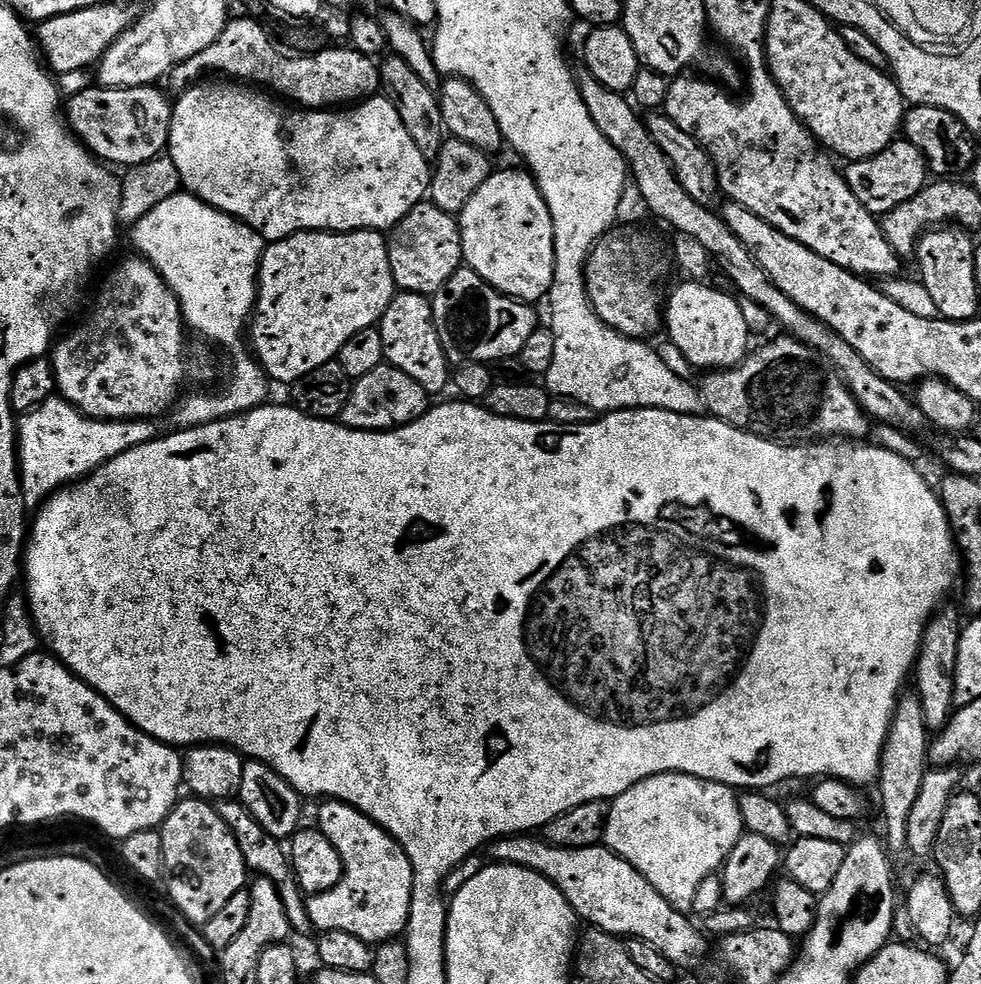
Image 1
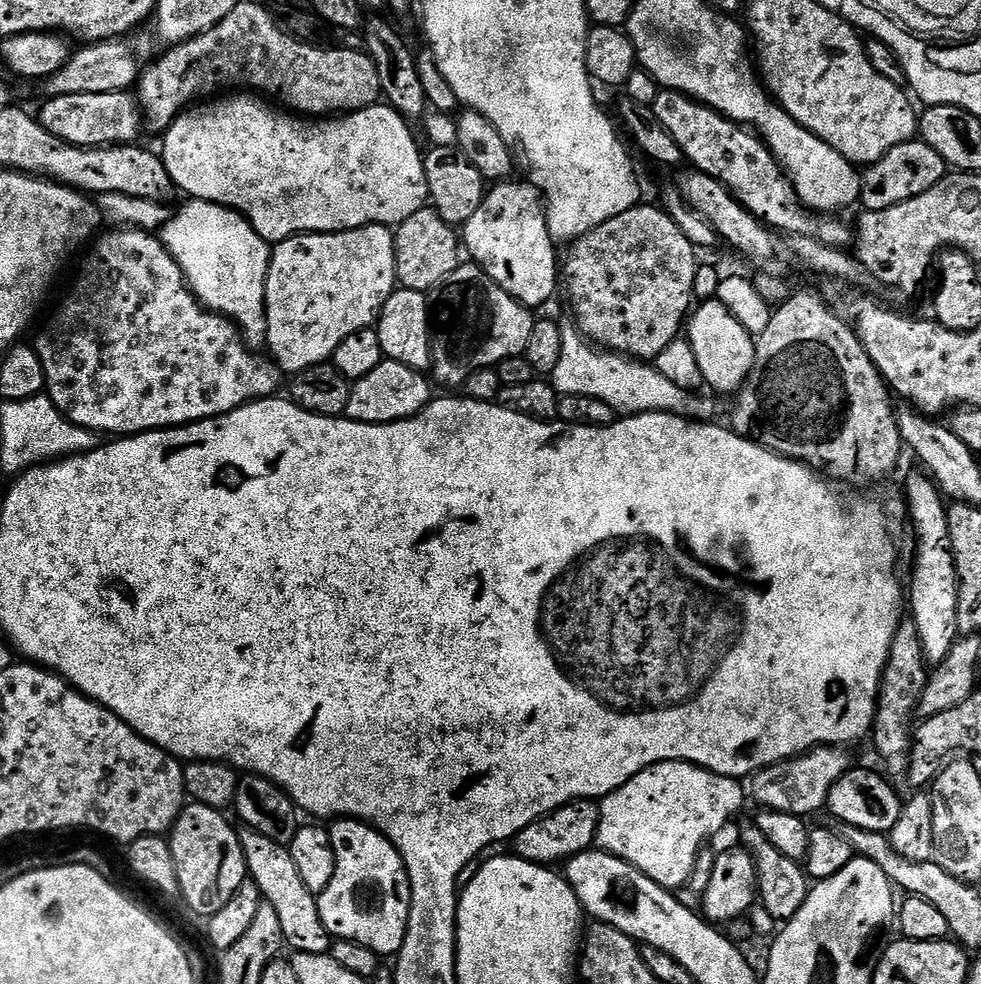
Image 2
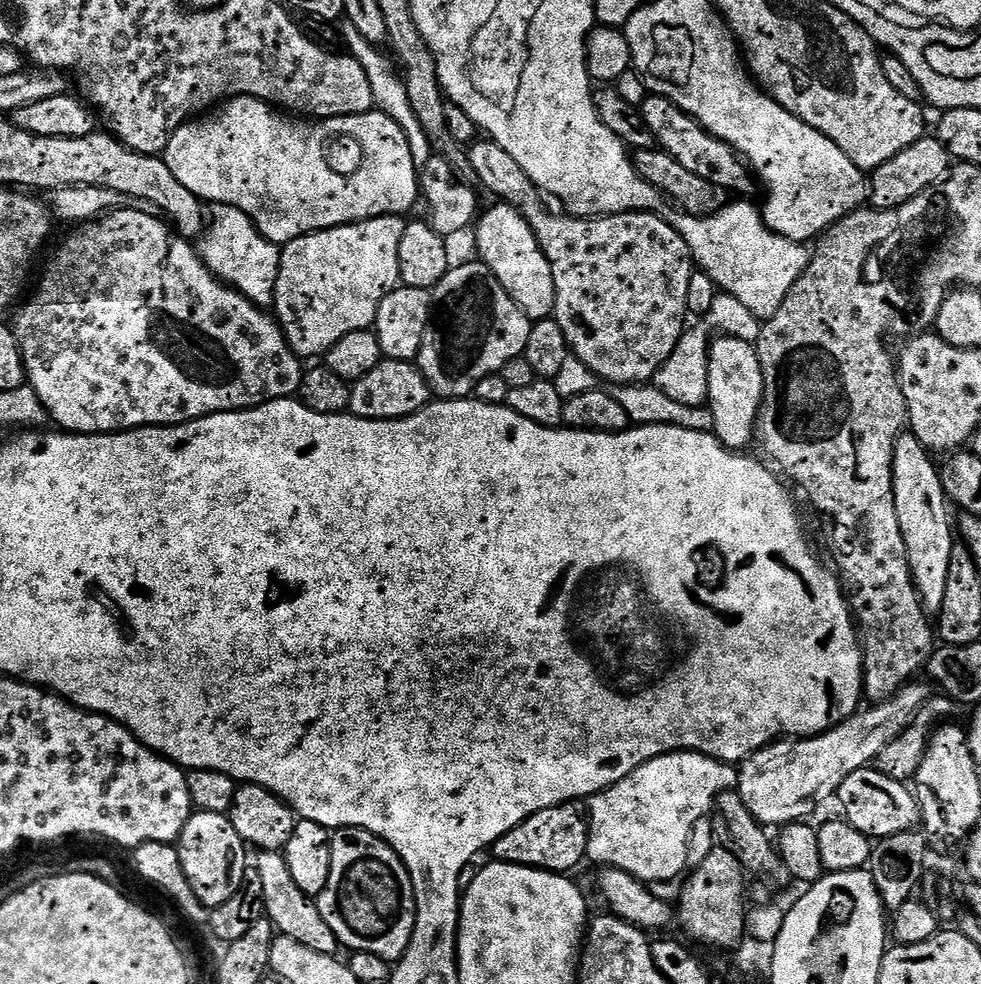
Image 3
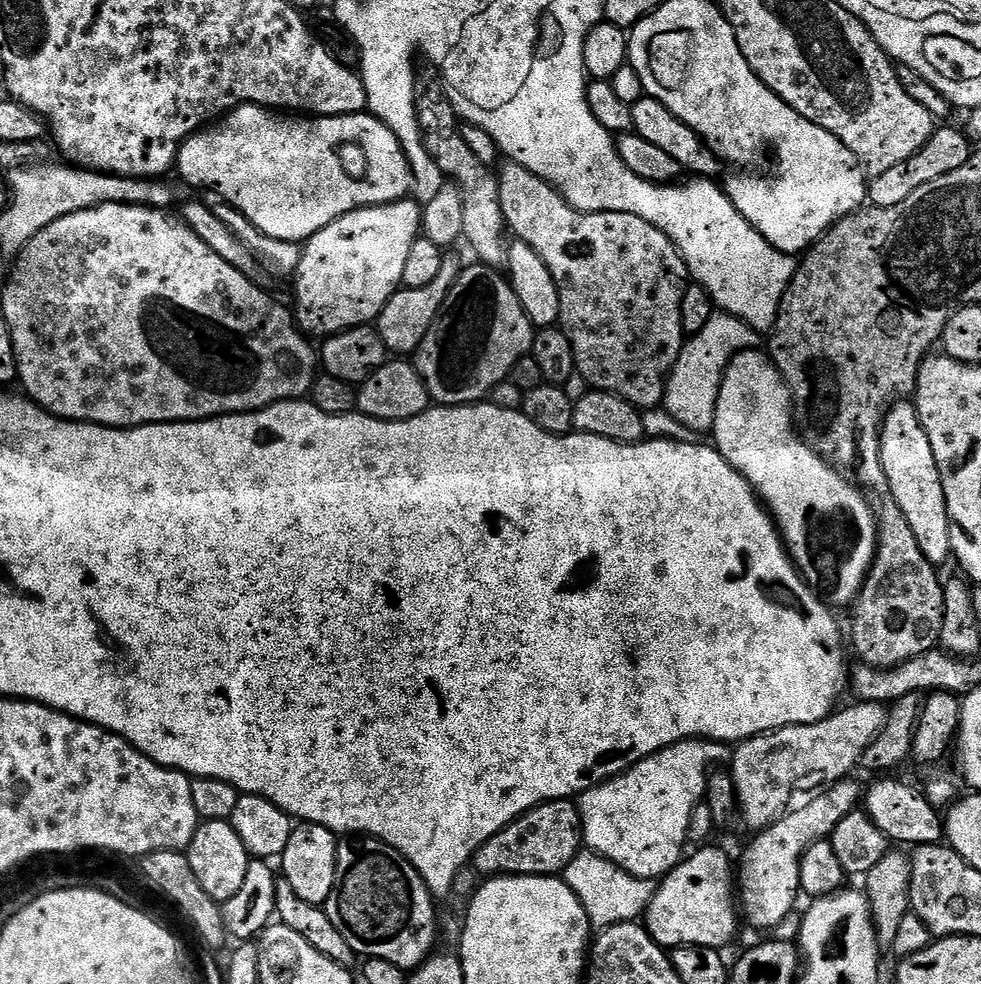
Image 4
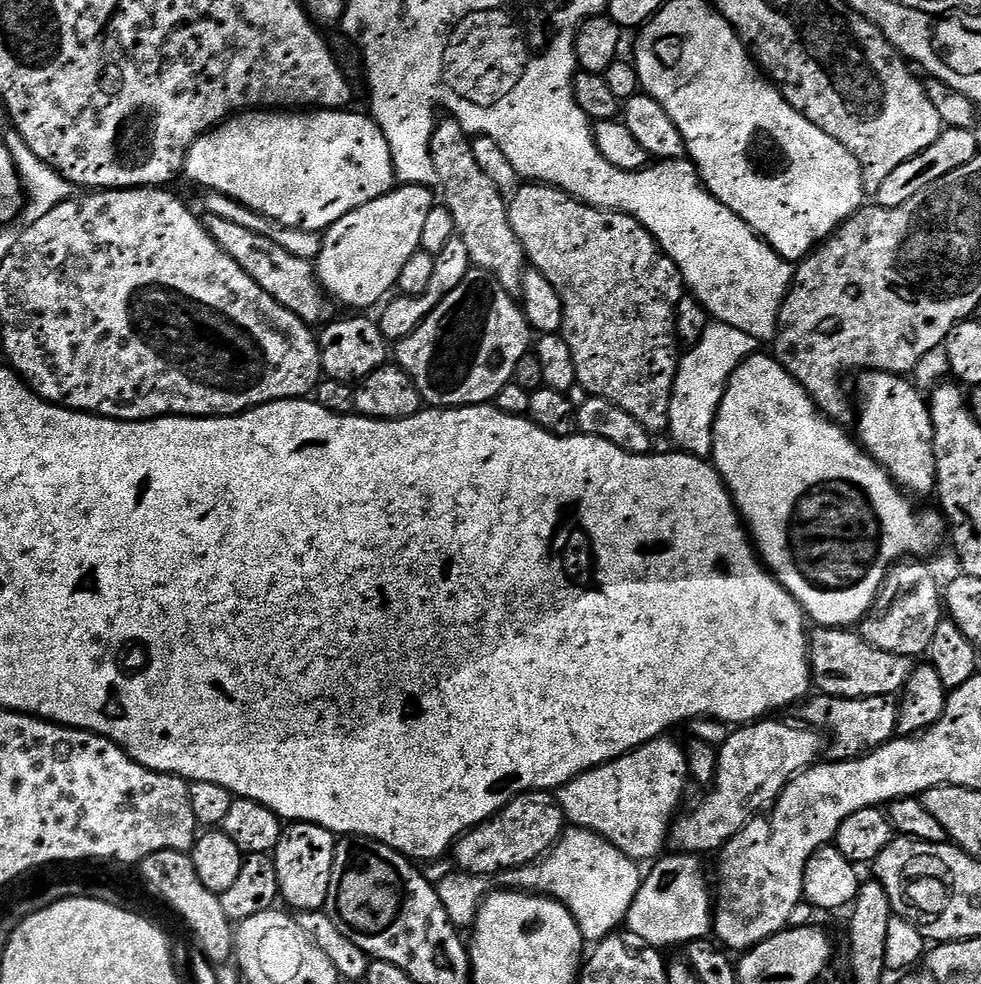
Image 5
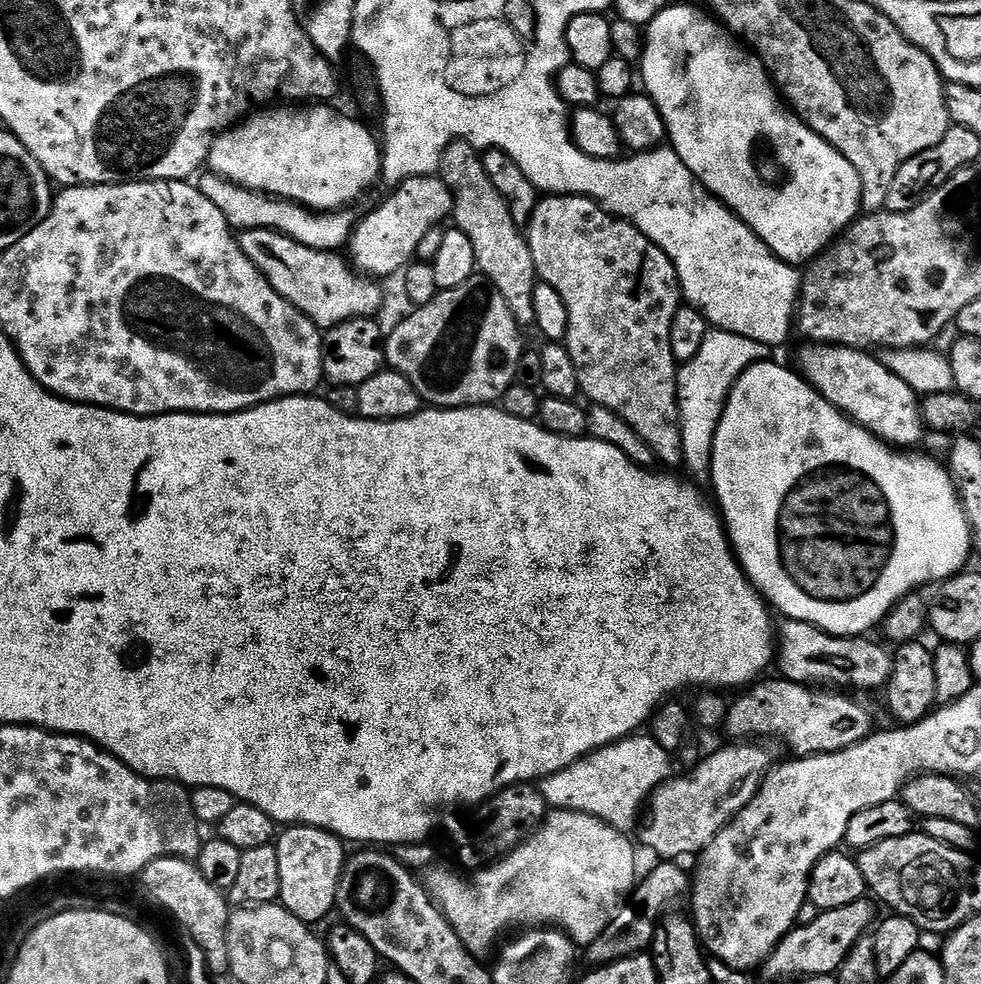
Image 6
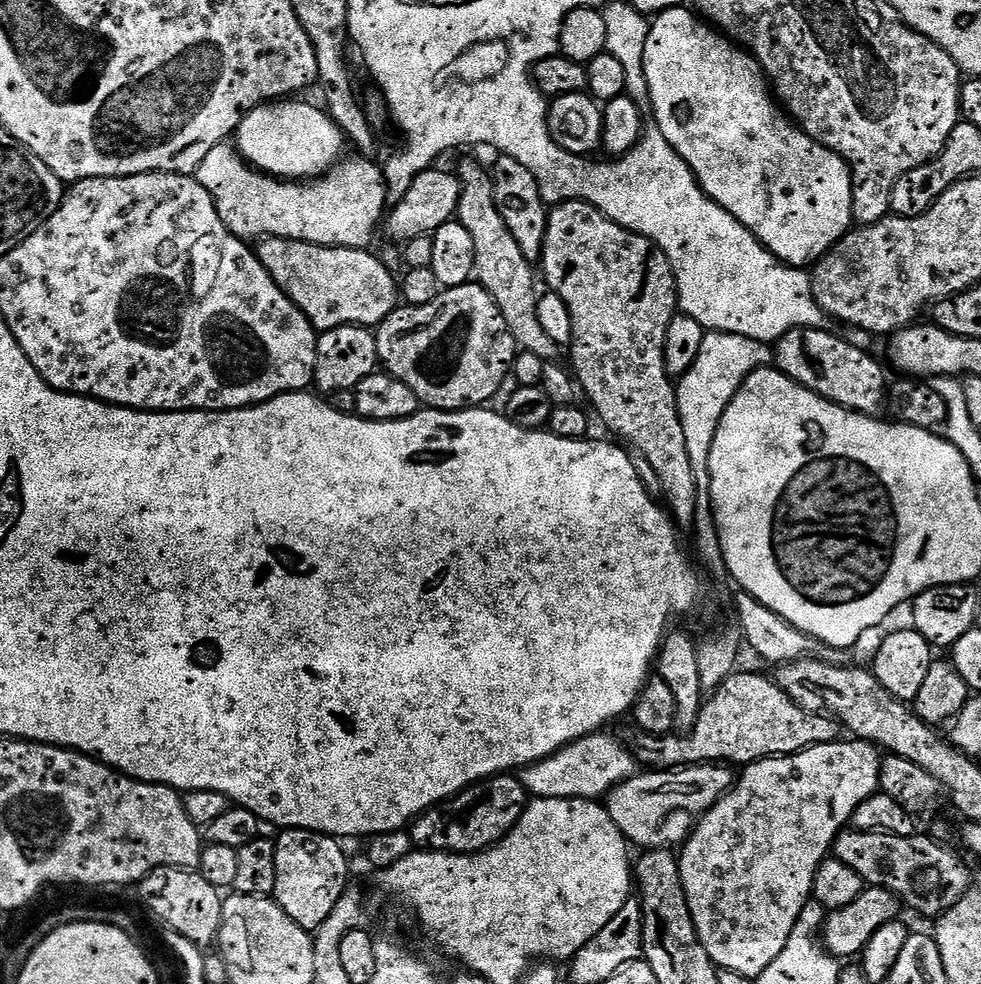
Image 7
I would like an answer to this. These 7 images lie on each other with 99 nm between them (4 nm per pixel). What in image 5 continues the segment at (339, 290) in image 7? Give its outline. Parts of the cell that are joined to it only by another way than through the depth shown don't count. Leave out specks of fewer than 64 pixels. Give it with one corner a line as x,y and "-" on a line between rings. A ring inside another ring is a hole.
209,215
206,227
222,251
230,254
230,258
234,258
234,262
238,262
238,266
242,266
242,270
246,270
246,274
250,274
250,278
254,278
254,282
258,282
258,286
262,286
262,290
270,294
270,298
286,306
286,310
290,310
305,324
324,326
333,319
333,301
321,286
313,261
290,254
290,250
278,246
272,241
271,235
263,231
255,232
246,226
238,226
238,222
230,222
226,218

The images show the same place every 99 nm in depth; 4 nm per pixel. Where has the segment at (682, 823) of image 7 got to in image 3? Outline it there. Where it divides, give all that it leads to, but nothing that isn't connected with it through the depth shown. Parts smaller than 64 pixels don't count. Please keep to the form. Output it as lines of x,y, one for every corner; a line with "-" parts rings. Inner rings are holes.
909,682
894,693
892,699
873,703
855,716
834,724
819,736
781,738
759,748
753,756
739,765
738,791
746,802
750,814
765,826
783,826
805,819
808,800
832,800
836,792
854,774
854,770
869,767
882,754
882,750
898,734
914,722
921,706
930,699
929,685

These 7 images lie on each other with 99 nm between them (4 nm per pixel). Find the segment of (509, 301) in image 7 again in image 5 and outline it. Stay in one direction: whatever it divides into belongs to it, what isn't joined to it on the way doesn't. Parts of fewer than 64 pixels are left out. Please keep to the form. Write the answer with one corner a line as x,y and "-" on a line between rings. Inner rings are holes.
441,119
432,132
430,154
432,155
432,165
436,171
435,183
440,184
441,190
444,191
443,203
454,218
456,236
466,244
466,249
469,250
471,263
475,267
489,272
502,286
502,290
513,294
519,293
526,271
526,257
514,234
514,226
510,226
508,200
500,193
498,186
494,182
490,182
490,178
486,178
486,174
482,174
482,166
478,166
478,161
474,158
469,132
456,120

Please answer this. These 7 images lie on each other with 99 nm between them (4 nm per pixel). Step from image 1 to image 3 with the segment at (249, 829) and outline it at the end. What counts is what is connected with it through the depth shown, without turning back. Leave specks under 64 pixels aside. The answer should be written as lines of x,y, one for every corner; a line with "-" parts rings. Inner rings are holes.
257,851
254,866
262,877
264,914
272,923
273,929
281,936
294,938
294,942
302,942
302,946
308,947
309,950
318,950
318,954
336,956
342,948
339,938
334,934
334,930
330,930
326,918
322,918
316,900
298,890
294,877
290,875
290,866
286,866
284,853

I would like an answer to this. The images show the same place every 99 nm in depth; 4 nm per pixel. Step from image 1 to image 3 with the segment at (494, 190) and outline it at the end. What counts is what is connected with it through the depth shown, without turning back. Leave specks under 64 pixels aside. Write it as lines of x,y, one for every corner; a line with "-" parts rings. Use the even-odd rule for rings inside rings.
503,202
493,205
493,208
488,213
485,211
474,225
476,248
480,251
479,259
494,274
494,278
502,282
506,294
514,298
516,305
527,314
529,320
547,320
556,311
554,274
550,262
542,246
538,246
538,238
524,215

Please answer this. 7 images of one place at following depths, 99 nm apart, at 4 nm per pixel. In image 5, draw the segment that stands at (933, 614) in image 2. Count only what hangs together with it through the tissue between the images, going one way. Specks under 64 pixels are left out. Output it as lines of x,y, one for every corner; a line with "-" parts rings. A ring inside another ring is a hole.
895,372
859,373
856,388
860,391
858,416
860,412
860,436
858,440
880,463
880,467
909,493
932,496
936,487
936,459
932,453
934,446
934,426
929,401
911,384
911,379

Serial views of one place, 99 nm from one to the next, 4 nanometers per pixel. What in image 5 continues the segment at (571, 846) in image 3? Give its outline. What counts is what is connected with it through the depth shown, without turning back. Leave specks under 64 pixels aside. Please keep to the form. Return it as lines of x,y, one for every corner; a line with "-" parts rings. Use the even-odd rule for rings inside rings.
551,791
524,792
515,796
504,809
477,828
464,833
454,845
455,867
471,876
499,877
514,868
534,864
556,847
566,831
562,806

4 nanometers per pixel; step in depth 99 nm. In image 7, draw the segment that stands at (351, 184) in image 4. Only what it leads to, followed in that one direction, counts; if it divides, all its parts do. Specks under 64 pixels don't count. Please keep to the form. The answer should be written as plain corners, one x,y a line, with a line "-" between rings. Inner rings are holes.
285,98
267,104
259,104
237,127
234,133
234,147
240,157
260,172
267,172
285,182
308,182
311,176
323,177
333,164
345,155
344,131
332,121
323,107
303,104
300,98

